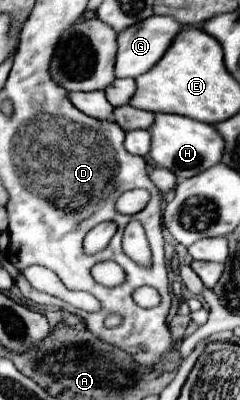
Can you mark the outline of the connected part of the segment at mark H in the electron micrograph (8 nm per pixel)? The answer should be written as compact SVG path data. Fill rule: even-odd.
M155 114L155 120L149 126L149 134L151 134L151 150L149 150L151 160L161 168L171 170L179 180L187 180L203 172L205 168L215 166L221 160L223 140L215 130L215 126L211 124L197 122L193 118L179 114Z

